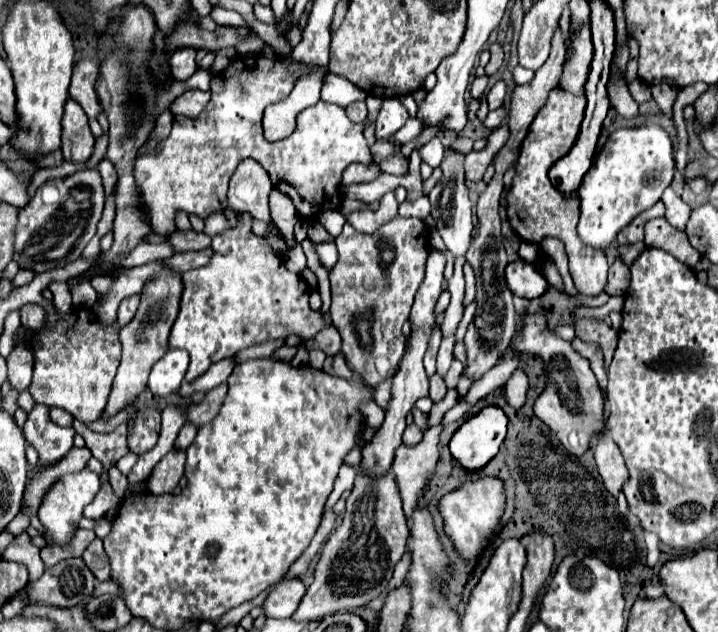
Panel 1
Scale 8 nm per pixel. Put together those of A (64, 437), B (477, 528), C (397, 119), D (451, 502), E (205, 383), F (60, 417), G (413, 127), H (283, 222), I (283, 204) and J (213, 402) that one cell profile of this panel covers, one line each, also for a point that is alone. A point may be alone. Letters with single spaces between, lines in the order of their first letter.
A
B D
C
E
F
G
H I
J

